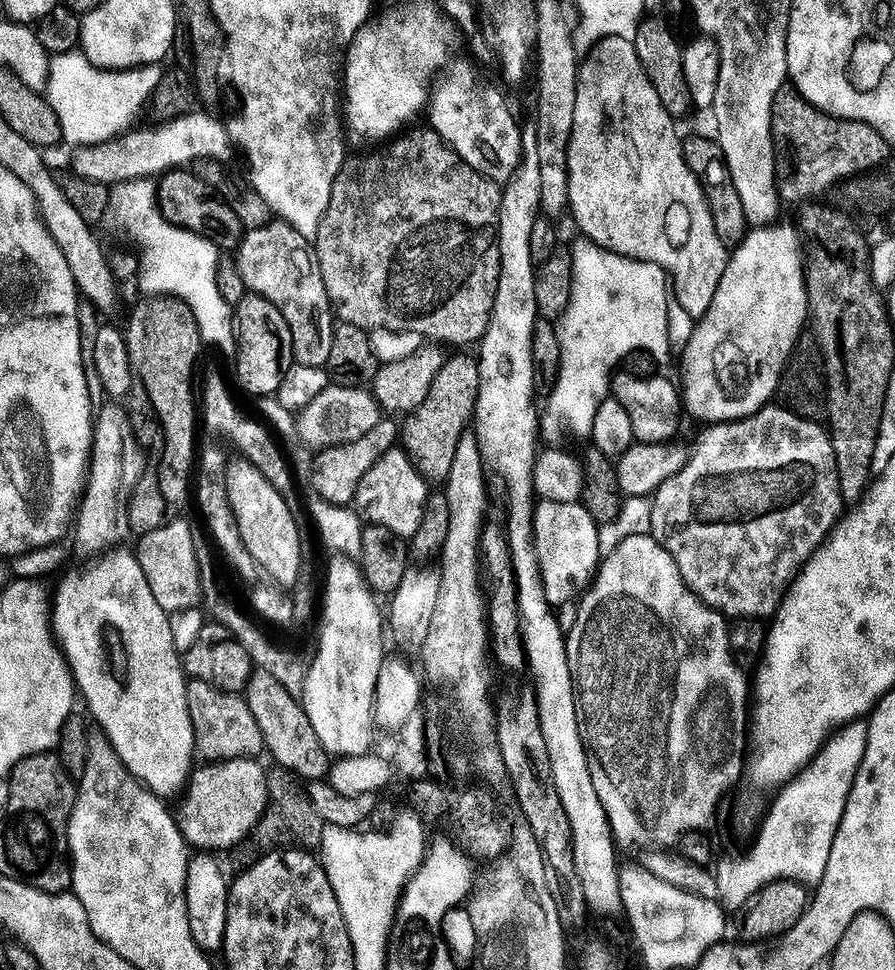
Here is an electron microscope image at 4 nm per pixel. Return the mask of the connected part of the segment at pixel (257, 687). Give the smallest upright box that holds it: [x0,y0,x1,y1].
[246,671,329,782]

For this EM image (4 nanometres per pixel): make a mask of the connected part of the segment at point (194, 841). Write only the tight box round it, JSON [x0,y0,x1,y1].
[178,759,270,854]

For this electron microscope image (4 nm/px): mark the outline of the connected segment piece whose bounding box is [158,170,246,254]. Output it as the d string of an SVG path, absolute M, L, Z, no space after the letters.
M188 170L171 171L159 181L159 212L174 227L184 228L216 244L221 253L235 253L246 235L238 214L234 214L234 210L230 210L230 206L215 195L199 175L191 176L190 173Z

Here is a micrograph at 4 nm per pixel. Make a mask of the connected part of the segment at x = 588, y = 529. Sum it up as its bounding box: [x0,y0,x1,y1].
[531,500,602,610]

